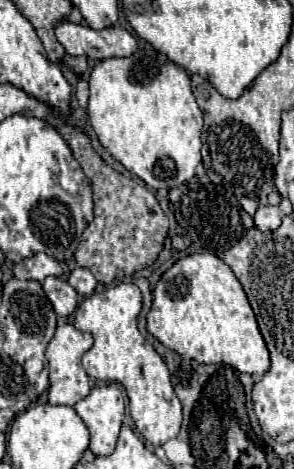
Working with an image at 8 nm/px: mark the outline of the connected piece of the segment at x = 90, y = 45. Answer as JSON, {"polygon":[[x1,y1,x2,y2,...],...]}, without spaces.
{"polygon":[[64,20,56,26,56,38,70,56,88,56,92,60,132,56,136,52,136,38,120,26,96,32,86,24]]}

